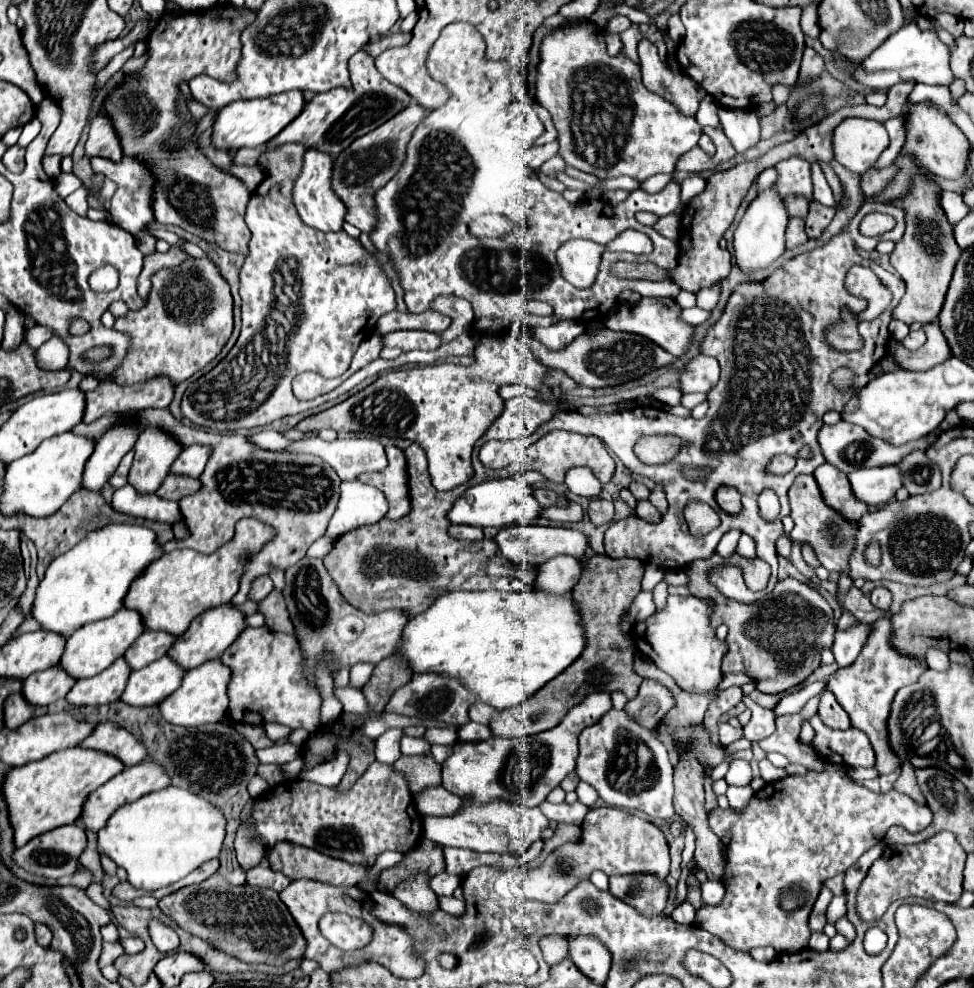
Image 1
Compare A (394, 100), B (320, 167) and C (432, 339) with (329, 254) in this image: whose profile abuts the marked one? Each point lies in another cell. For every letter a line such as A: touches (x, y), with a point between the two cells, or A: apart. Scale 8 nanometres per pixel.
A: touches (281, 146)
B: touches (298, 215)
C: touches (423, 350)

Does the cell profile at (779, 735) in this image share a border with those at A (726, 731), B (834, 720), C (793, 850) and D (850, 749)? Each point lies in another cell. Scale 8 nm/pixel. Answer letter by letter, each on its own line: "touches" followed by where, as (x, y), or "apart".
A: apart
B: touches (818, 704)
C: touches (819, 771)
D: touches (817, 755)

